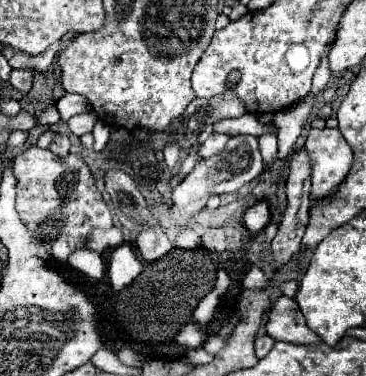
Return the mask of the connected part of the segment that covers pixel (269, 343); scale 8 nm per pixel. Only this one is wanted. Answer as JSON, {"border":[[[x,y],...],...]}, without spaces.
{"border":[[[261,336],[261,338],[257,338],[257,340],[255,340],[255,354],[257,354],[257,358],[263,358],[263,356],[273,348],[273,344],[275,344],[275,340],[273,340],[271,336]]]}

